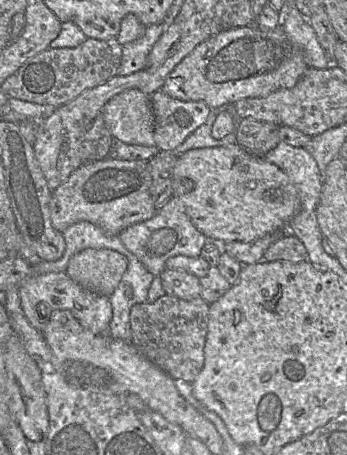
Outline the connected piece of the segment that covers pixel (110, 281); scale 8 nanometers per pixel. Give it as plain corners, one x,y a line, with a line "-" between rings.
87,248
70,258
66,273
80,286
109,298
127,267
127,258
117,251

